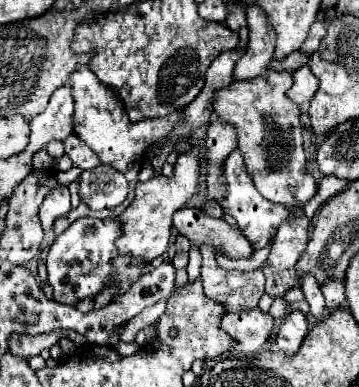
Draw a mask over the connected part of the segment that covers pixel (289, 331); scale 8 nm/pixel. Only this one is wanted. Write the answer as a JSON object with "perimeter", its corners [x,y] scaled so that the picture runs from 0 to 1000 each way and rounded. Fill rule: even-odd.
{"perimeter":[[[813,804],[780,835],[780,850],[774,850],[774,866],[769,866],[769,897],[780,907],[791,907],[797,917],[813,917],[836,902],[852,860],[858,860],[852,819],[836,804]]]}

